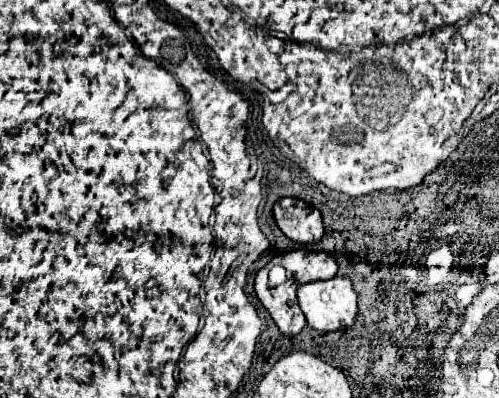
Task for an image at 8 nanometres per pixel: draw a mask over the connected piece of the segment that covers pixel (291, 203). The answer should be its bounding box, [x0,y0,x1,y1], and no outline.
[272,198,324,242]

